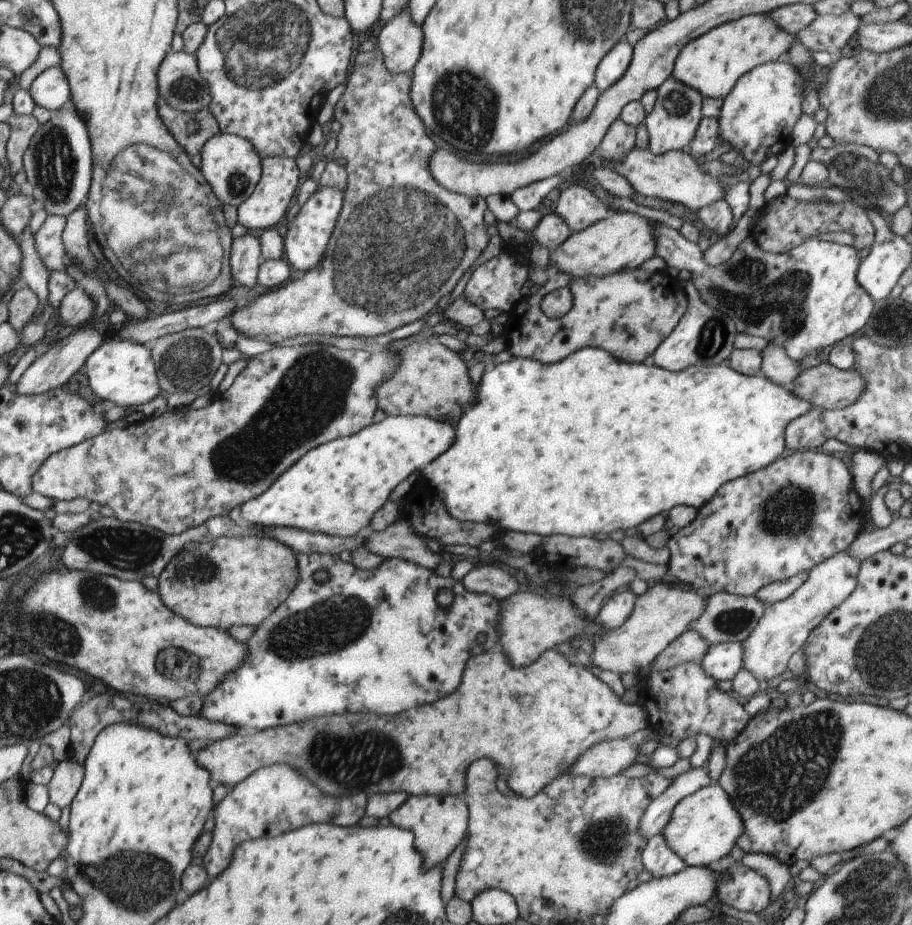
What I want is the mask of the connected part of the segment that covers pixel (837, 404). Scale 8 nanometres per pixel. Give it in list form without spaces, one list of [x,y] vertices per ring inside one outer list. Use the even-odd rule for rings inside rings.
[[[830,363],[804,369],[789,387],[794,396],[808,400],[813,407],[843,409],[864,396],[866,378],[856,370],[840,370]]]

